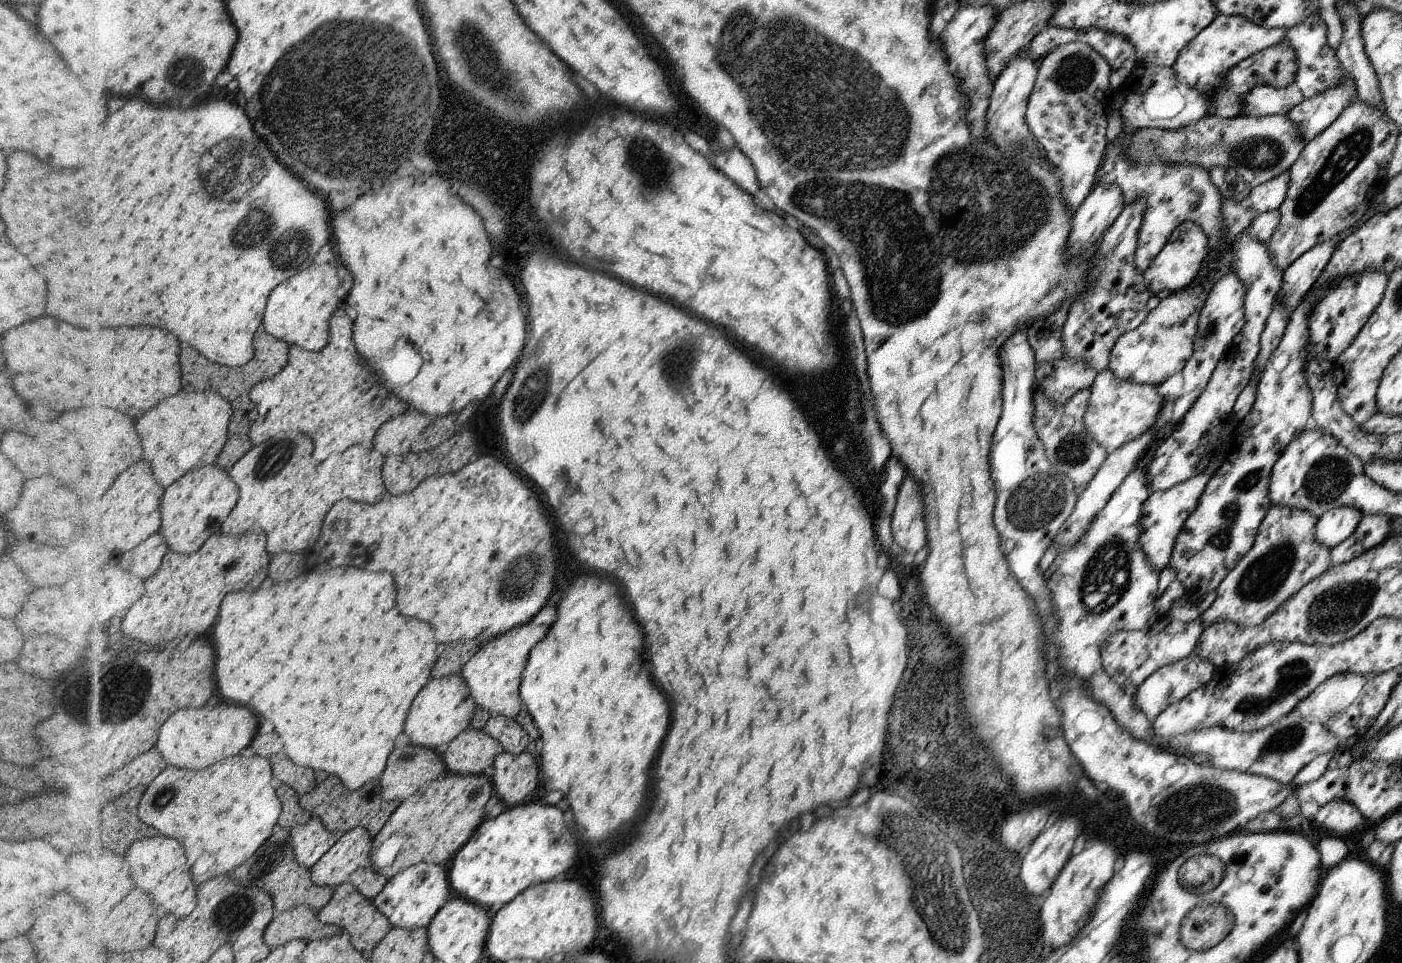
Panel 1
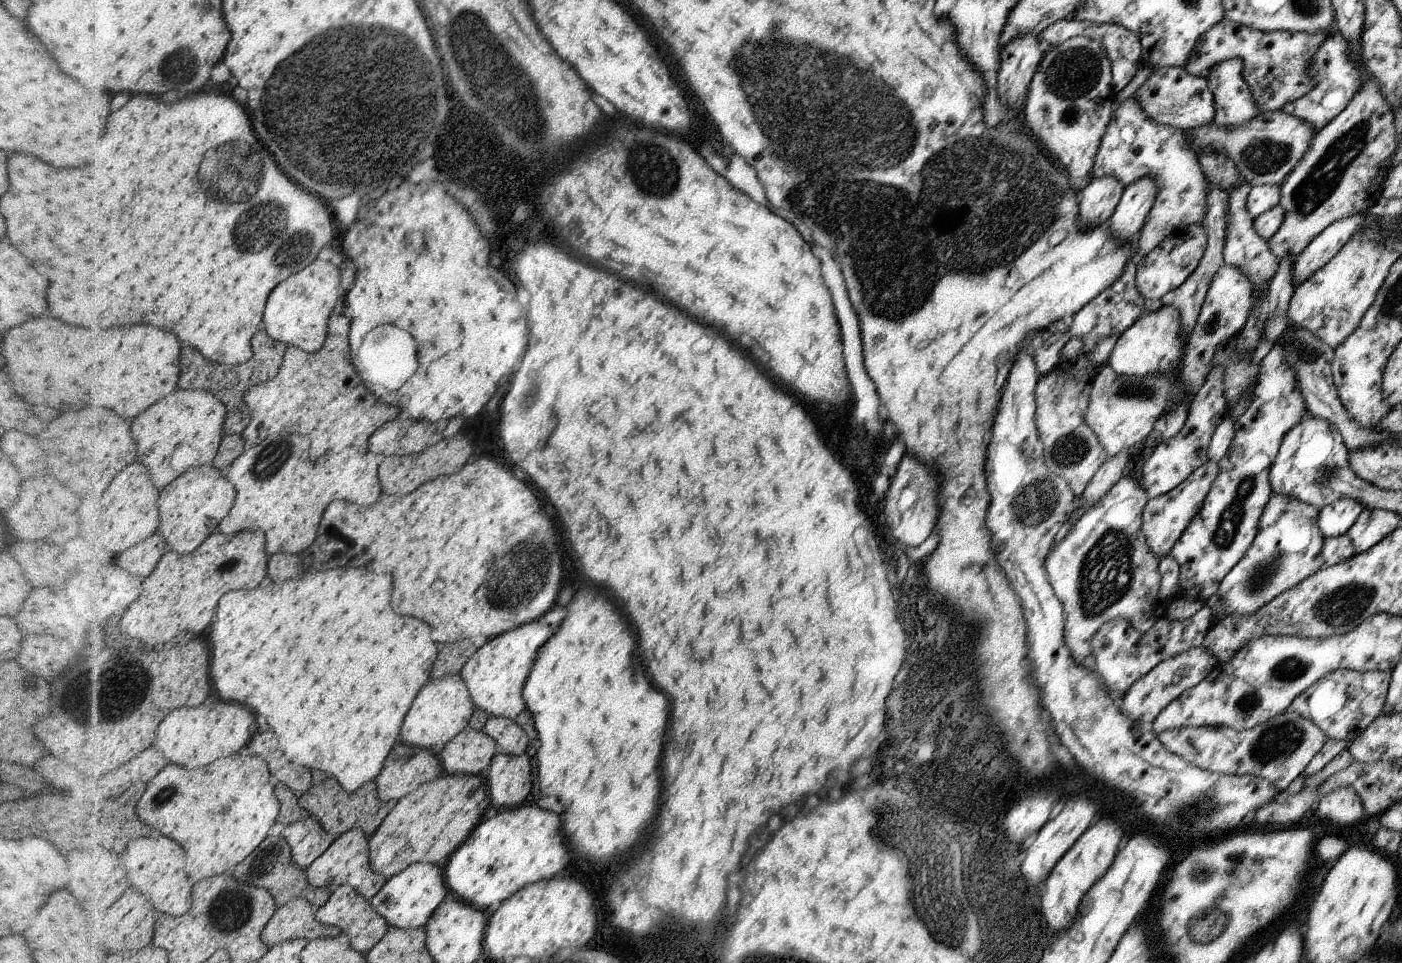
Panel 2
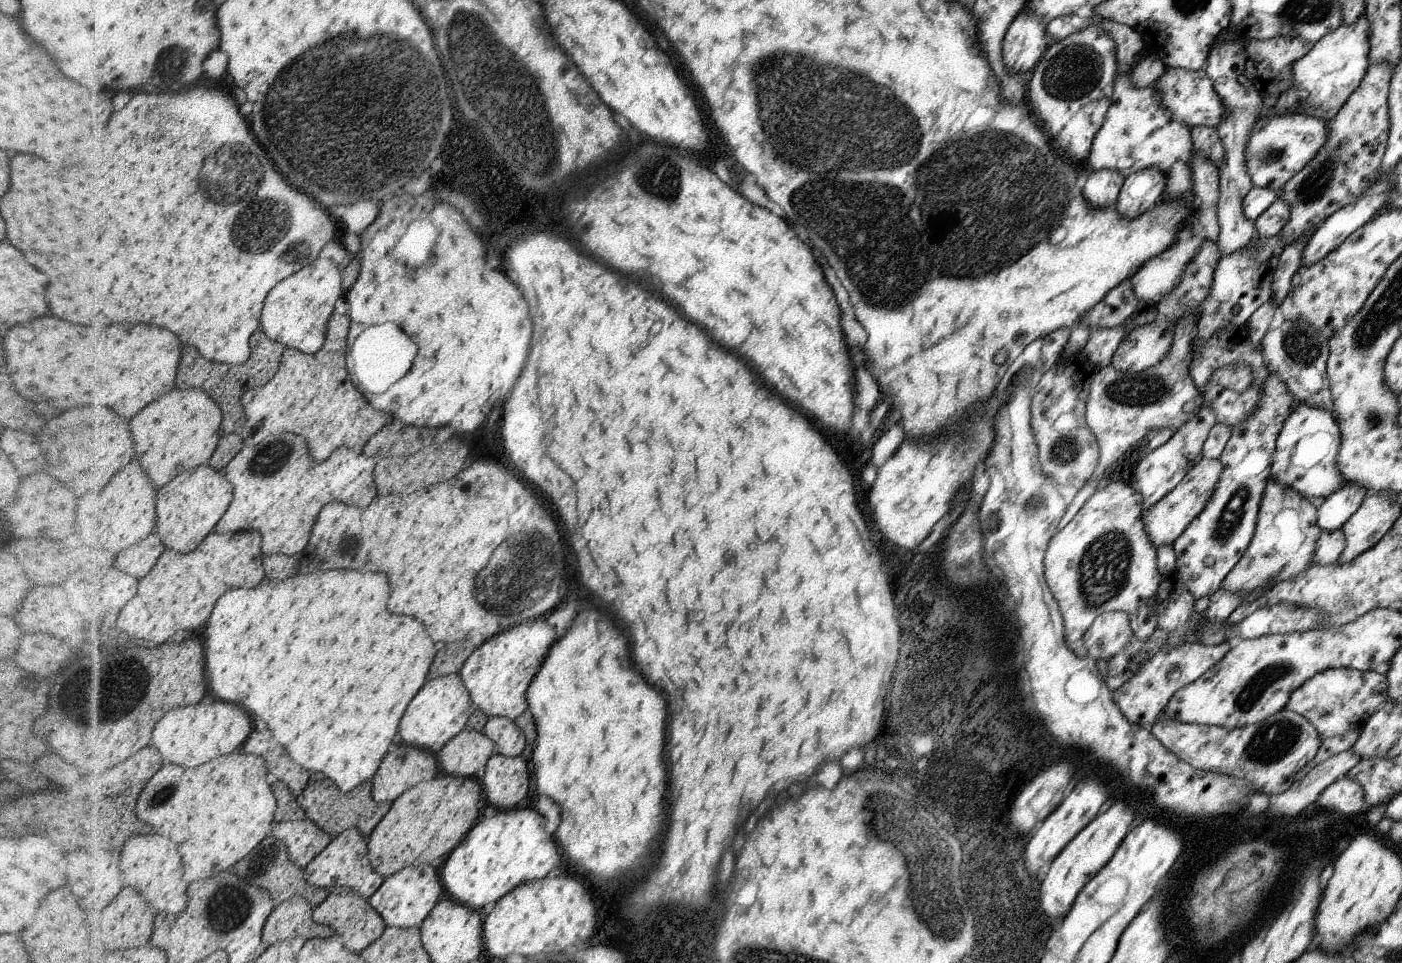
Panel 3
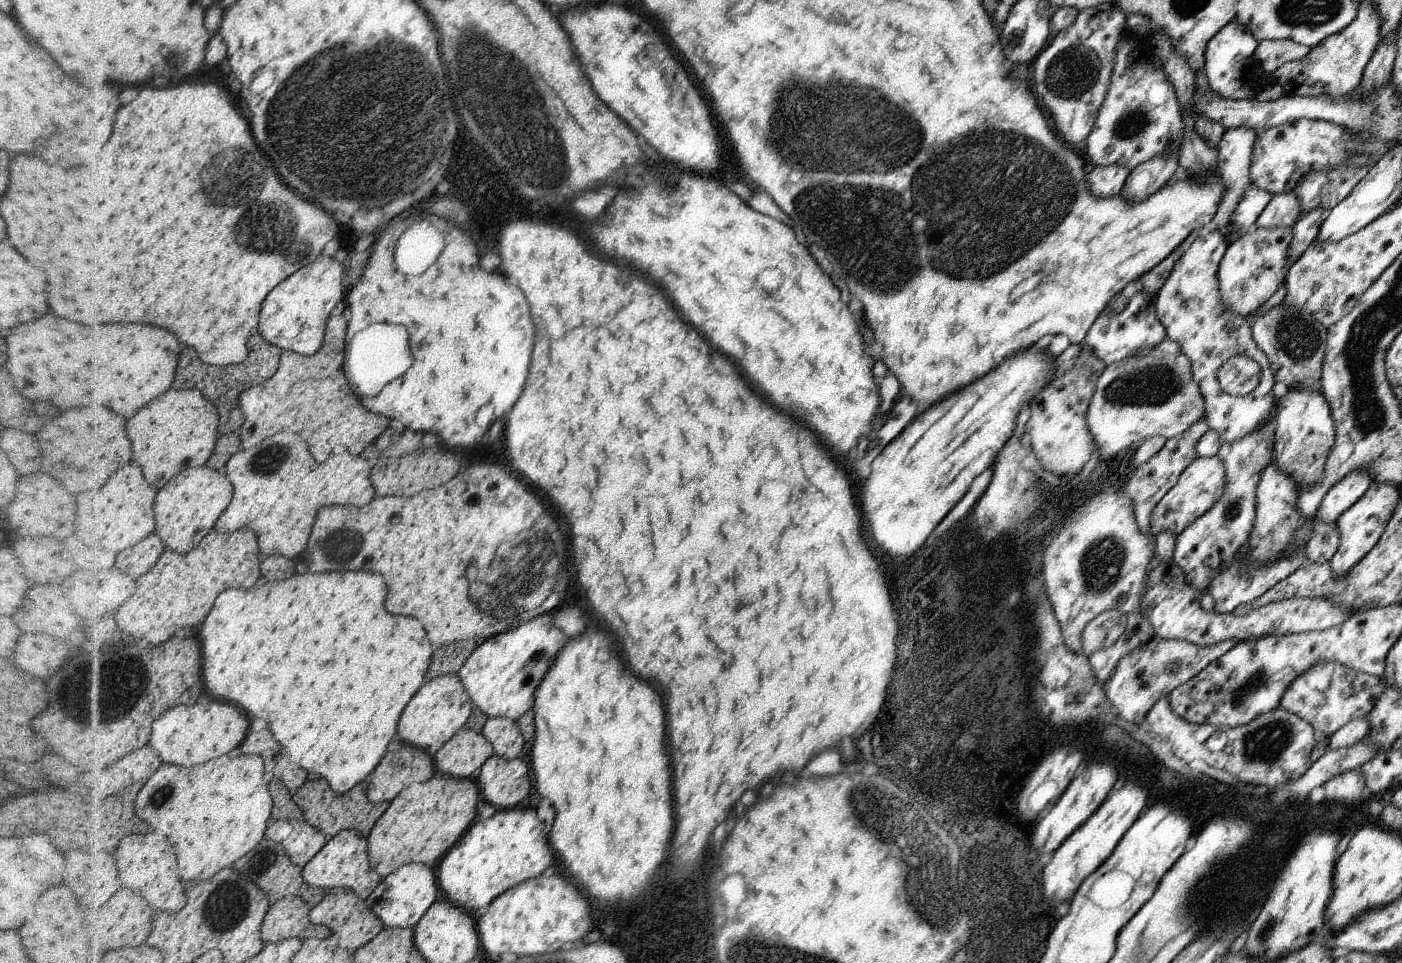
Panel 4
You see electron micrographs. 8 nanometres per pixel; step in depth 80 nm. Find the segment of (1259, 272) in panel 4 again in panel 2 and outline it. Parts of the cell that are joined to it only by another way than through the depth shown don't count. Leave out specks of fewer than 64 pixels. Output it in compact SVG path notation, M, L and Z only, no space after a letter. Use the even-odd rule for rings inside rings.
M1223 264L1216 276L1212 279L1205 301L1201 306L1197 318L1197 324L1188 336L1185 346L1184 364L1181 366L1181 384L1185 385L1188 395L1186 403L1180 403L1173 408L1169 414L1166 414L1166 430L1162 434L1162 440L1172 438L1186 422L1189 404L1195 395L1195 392L1206 382L1208 373L1214 367L1212 362L1217 351L1218 345L1228 339L1234 339L1242 330L1242 327L1248 320L1251 308L1258 302L1264 300L1266 293L1255 293L1252 283L1244 276L1240 269Z

